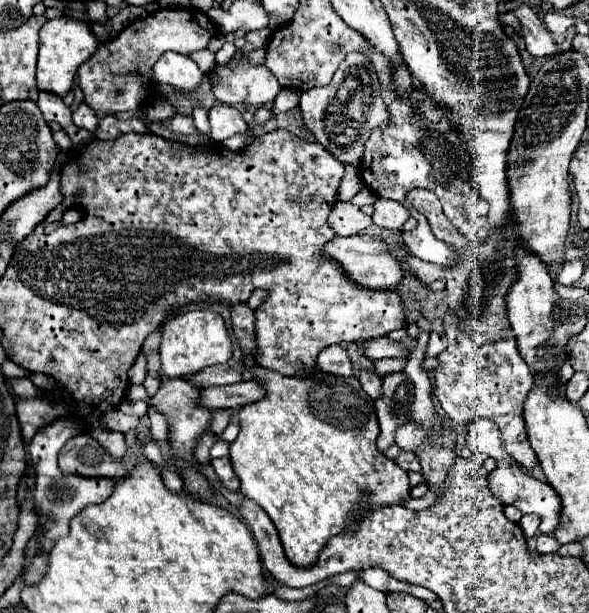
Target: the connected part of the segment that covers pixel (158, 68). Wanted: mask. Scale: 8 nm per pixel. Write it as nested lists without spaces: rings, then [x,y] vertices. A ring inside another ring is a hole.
[[[167,51],[159,57],[159,61],[155,63],[153,75],[157,83],[169,83],[179,93],[195,91],[203,77],[201,69],[191,57],[175,53],[175,51]]]

